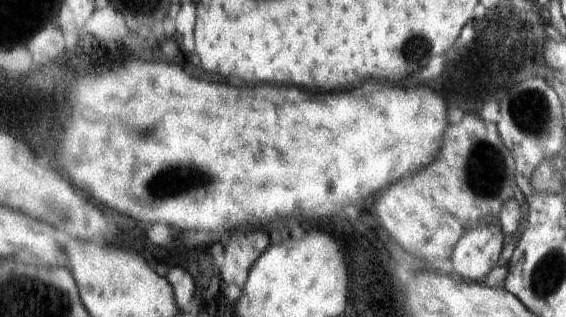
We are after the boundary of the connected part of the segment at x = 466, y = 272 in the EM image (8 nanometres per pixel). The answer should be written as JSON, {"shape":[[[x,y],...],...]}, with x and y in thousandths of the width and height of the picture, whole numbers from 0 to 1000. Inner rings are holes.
{"shape":[[[862,691],[830,719],[813,748],[802,798],[793,811],[802,868],[830,893],[853,893],[880,830],[890,744],[880,697]]]}

